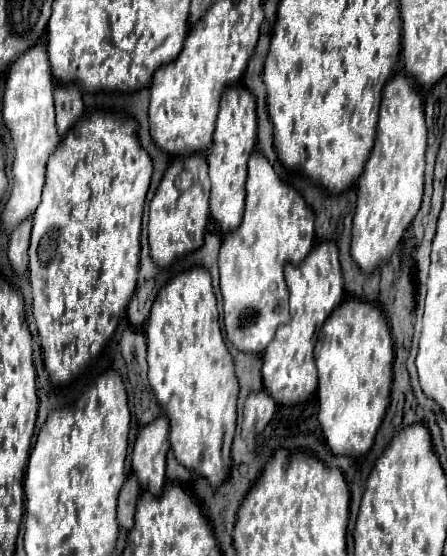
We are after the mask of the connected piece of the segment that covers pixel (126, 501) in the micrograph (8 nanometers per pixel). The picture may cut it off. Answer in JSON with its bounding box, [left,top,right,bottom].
[118,475,140,531]

